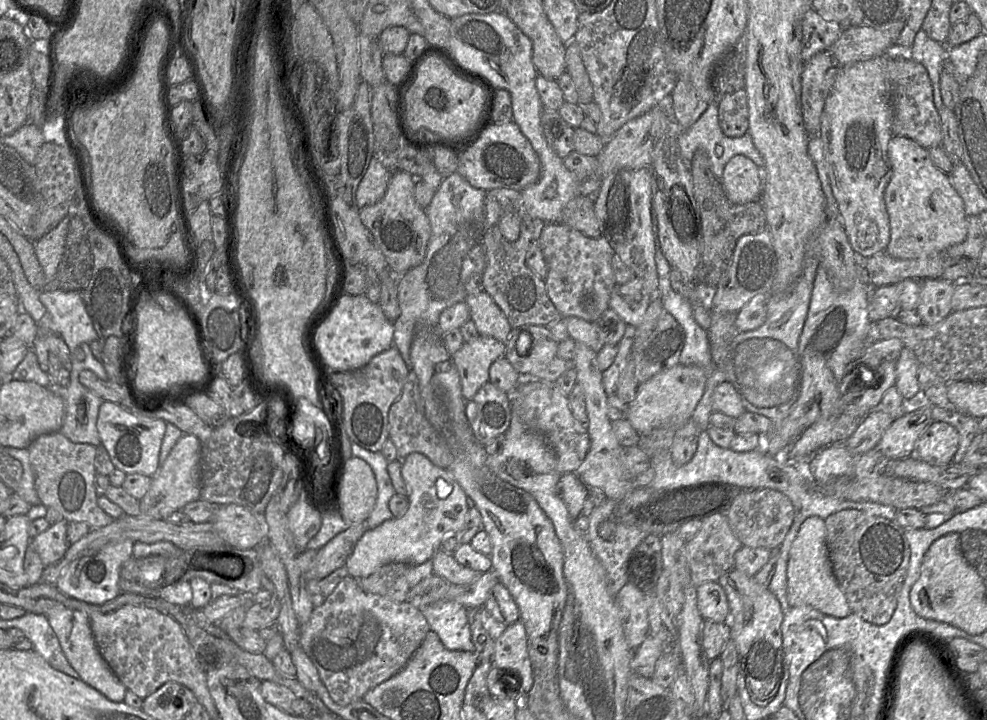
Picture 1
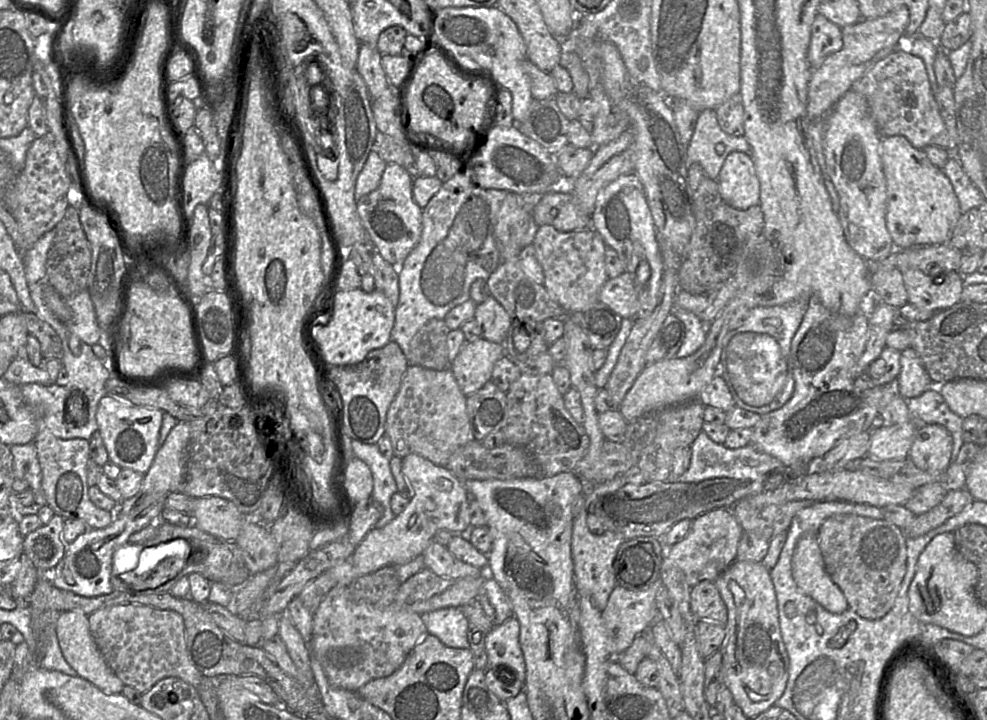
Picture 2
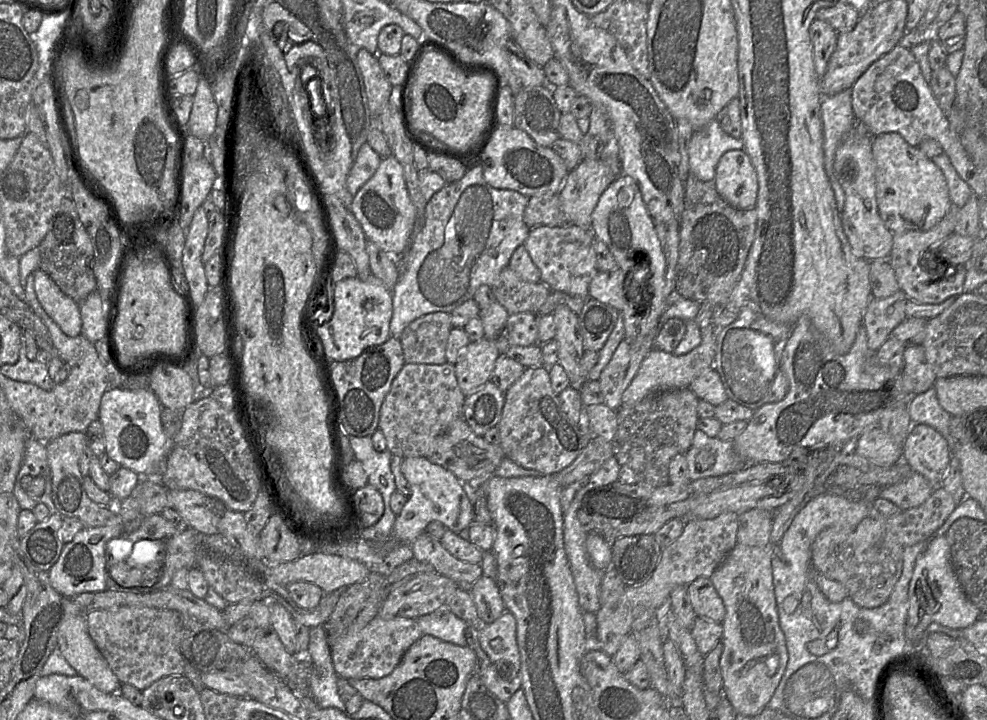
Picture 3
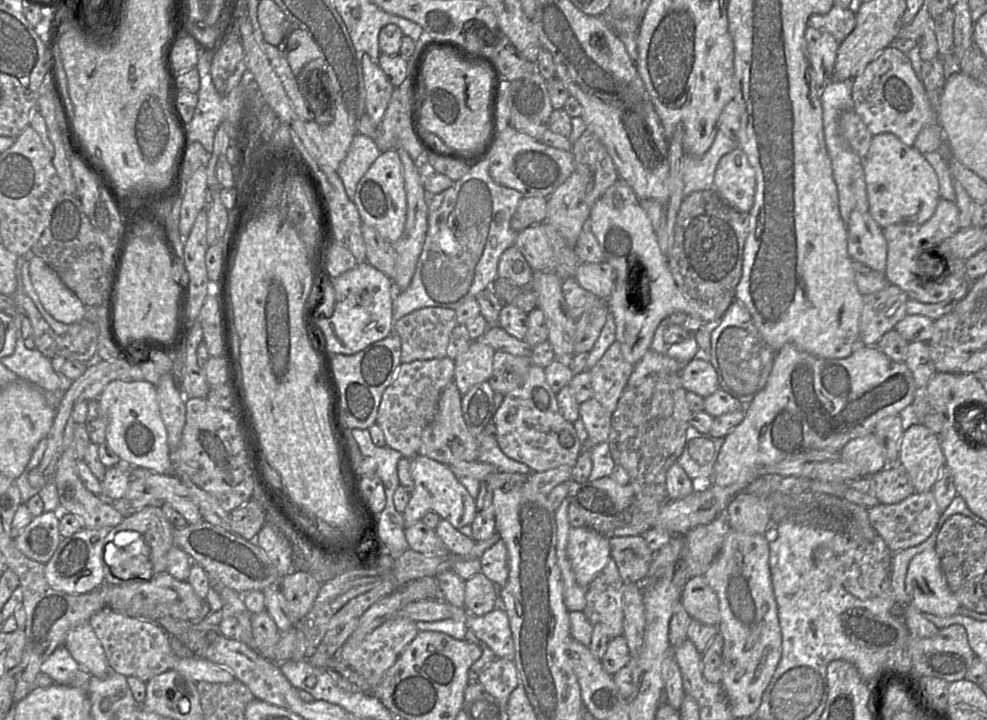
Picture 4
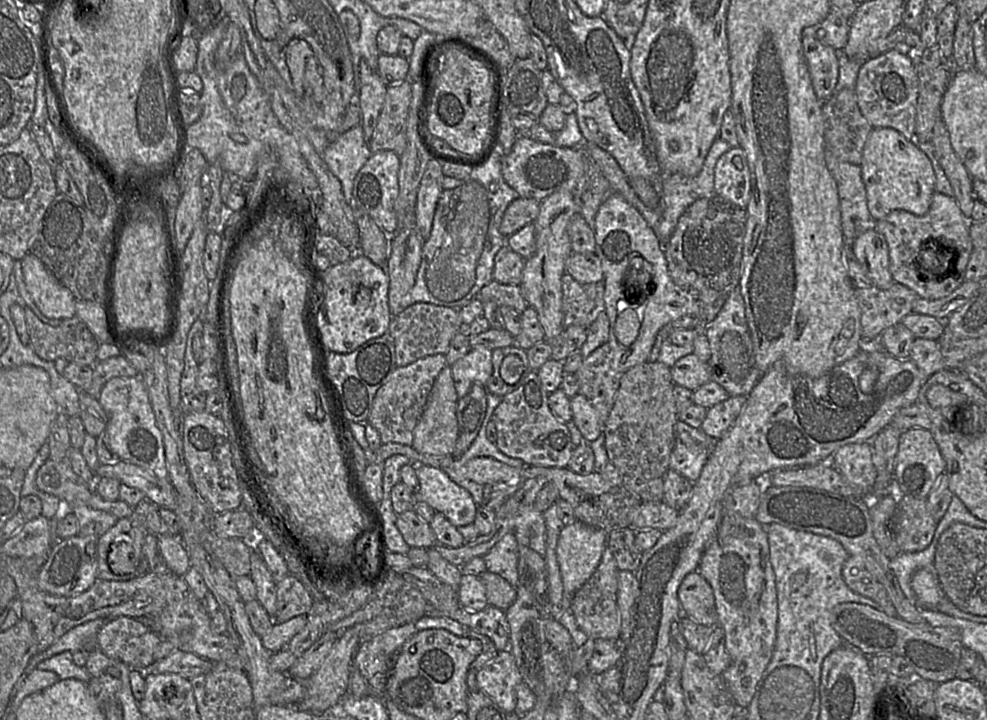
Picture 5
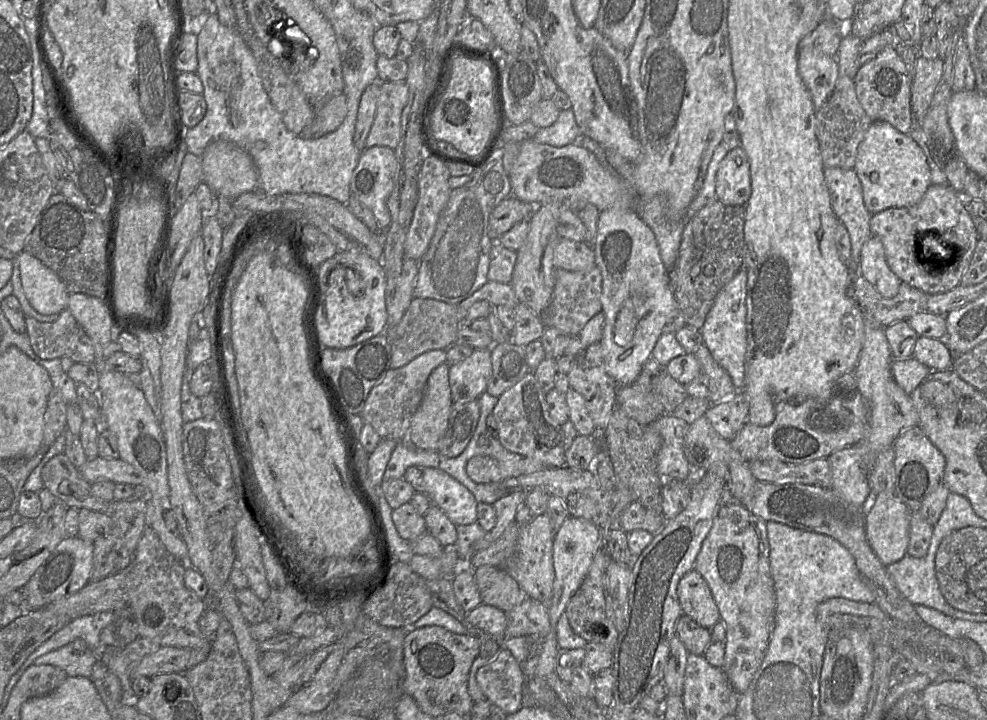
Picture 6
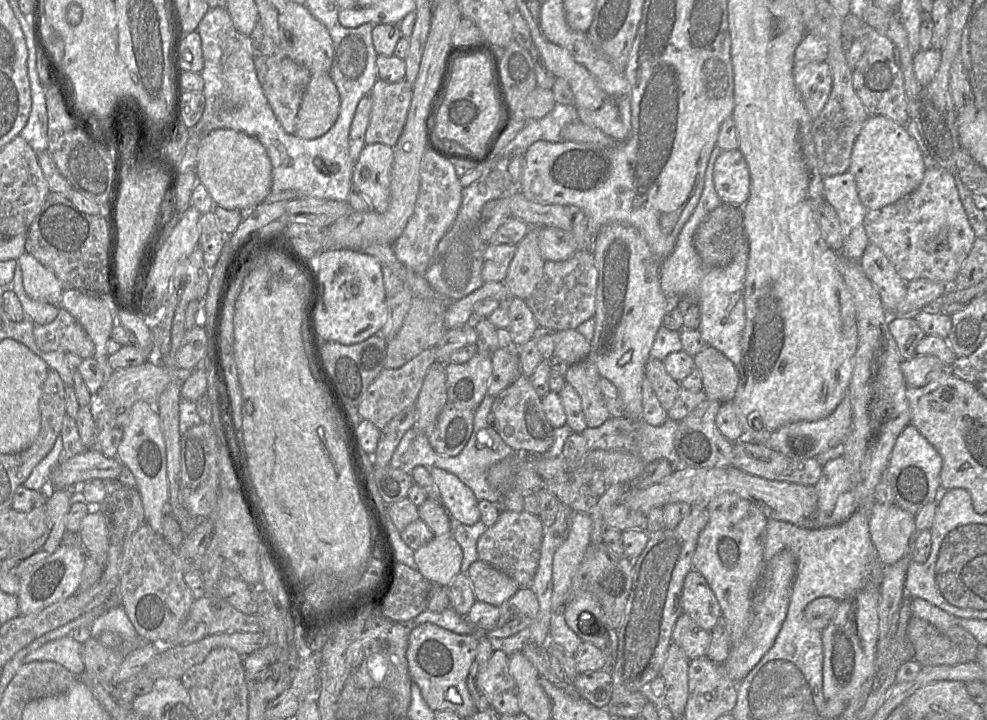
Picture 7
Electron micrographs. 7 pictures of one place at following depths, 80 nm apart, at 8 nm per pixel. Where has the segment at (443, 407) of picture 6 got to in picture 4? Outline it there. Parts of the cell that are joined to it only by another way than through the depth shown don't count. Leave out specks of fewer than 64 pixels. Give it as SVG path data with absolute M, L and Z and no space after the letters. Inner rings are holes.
M454 379L444 388L439 403L438 411L431 423L422 432L419 455L427 456L445 465L452 465L460 461L472 462L478 458L478 442L476 436L468 430L462 410L462 394L459 392Z

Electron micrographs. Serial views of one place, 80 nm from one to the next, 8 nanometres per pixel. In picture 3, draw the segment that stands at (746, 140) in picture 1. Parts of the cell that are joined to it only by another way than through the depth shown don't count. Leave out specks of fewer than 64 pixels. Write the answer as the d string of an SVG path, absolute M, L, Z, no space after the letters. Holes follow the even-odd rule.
M713 119L692 134L687 150L689 173L701 181L714 181L720 158L727 151L735 149L744 150L743 140L727 134Z

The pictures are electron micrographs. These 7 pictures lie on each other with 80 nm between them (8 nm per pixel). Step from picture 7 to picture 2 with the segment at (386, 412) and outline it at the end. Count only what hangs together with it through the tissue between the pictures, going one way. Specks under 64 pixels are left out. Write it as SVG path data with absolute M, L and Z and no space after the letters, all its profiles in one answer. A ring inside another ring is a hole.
M410 365L404 373L400 389L389 406L385 430L393 447L394 456L419 454L438 466L446 466L452 454L461 446L474 440L466 407L466 399L450 368L434 370L420 365Z

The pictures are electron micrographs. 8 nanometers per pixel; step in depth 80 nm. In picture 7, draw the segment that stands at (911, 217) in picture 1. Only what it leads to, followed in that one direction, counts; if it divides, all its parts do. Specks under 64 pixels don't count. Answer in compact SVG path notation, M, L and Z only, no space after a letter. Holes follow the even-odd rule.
M869 115L854 142L848 169L867 210L881 209L913 192L922 182L925 170L923 155L906 126L885 116Z

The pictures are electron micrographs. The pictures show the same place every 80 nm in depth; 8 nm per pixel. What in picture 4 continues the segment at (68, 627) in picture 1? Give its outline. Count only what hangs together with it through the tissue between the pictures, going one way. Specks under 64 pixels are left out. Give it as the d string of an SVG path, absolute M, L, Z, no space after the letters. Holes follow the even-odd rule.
M84 622L69 630L64 646L90 675L106 678L112 670L103 647L89 622Z

